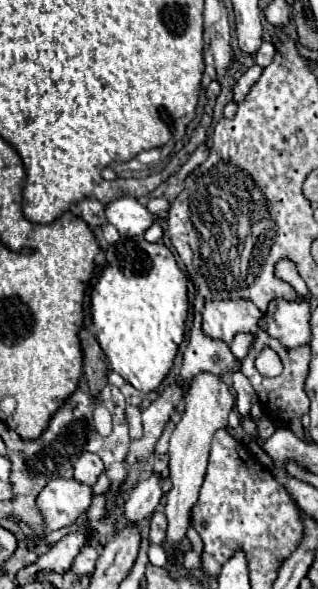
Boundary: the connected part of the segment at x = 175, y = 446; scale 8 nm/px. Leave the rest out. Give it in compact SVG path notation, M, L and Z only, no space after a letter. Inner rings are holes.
M201 373L195 377L193 385L189 387L187 399L185 399L185 413L181 421L177 423L171 443L169 443L169 477L171 477L171 491L167 493L167 503L165 503L165 515L169 521L167 527L167 541L165 541L165 551L171 563L177 563L177 543L183 539L189 527L189 517L191 517L191 507L197 501L199 489L203 485L205 469L207 469L207 459L209 459L209 447L213 441L213 433L221 427L227 427L227 415L233 409L233 395L229 387L215 375L211 373Z

